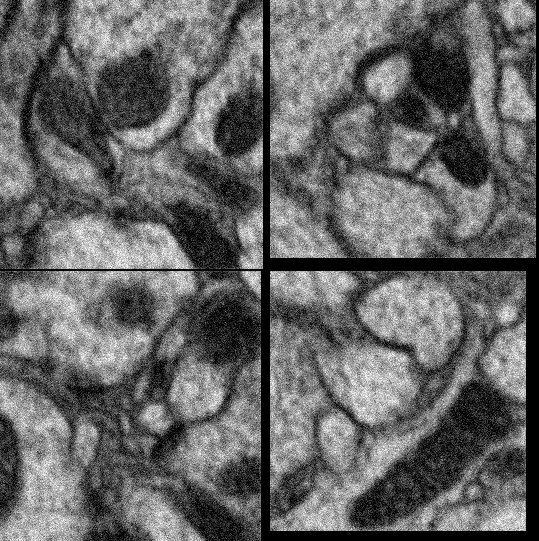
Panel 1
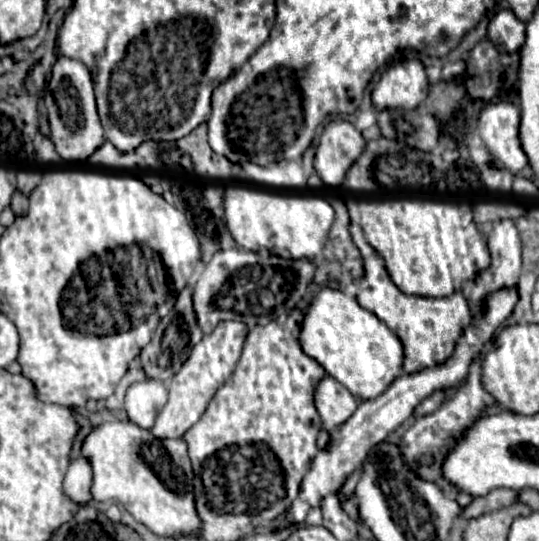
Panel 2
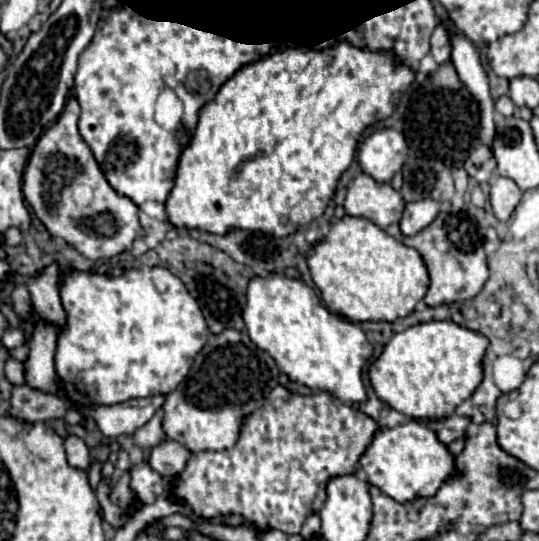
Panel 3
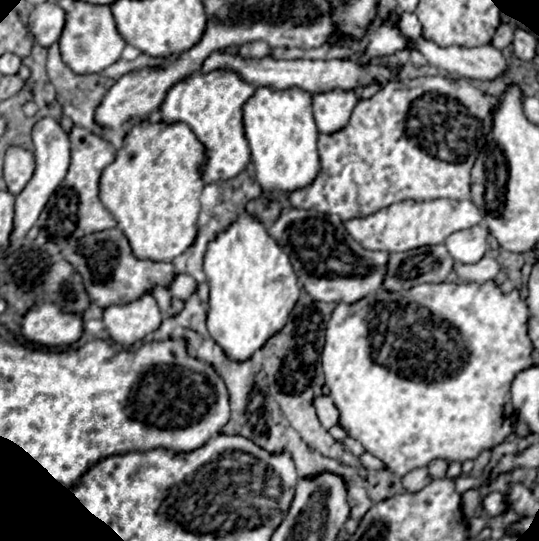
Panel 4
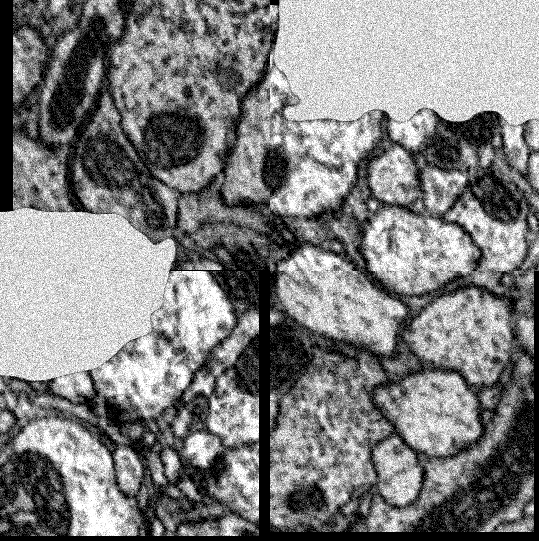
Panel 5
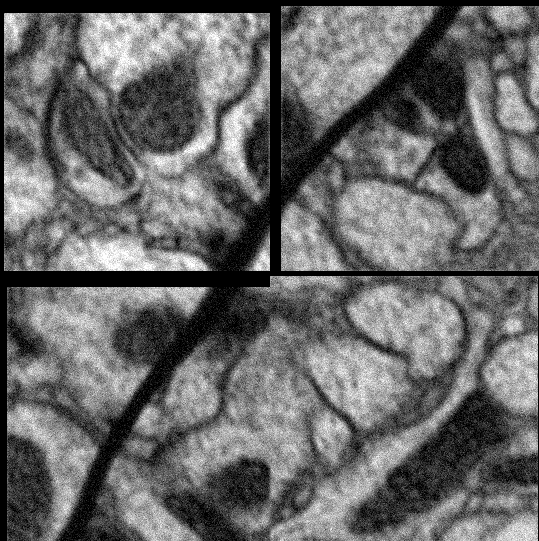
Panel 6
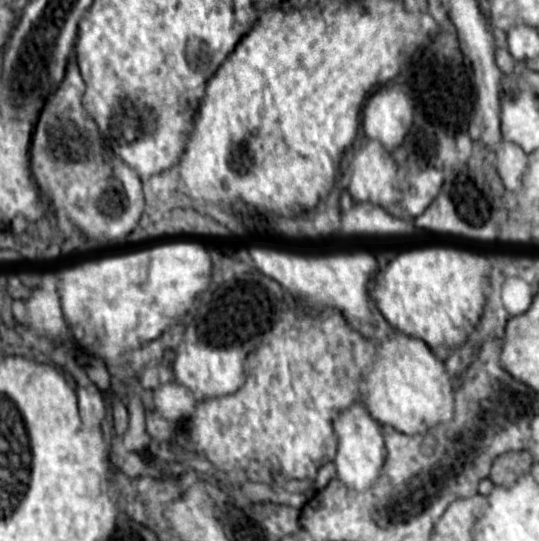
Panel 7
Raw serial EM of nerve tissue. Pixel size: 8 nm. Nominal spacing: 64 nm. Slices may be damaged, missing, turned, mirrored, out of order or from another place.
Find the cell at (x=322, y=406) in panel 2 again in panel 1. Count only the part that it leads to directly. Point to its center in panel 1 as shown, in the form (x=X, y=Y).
(x=338, y=436)

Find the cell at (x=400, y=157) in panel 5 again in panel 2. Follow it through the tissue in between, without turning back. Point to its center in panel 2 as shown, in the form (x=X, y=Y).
(x=340, y=144)

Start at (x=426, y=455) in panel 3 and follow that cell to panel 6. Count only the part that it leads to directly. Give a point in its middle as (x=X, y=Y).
(x=366, y=384)

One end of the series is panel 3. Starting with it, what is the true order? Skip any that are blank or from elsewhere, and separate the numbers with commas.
3, 7, 5, 1, 6, 4, 2

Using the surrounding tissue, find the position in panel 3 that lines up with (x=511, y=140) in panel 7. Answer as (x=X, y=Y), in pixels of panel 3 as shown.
(x=507, y=178)

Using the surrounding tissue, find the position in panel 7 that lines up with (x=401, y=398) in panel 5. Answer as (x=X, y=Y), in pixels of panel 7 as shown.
(x=363, y=361)

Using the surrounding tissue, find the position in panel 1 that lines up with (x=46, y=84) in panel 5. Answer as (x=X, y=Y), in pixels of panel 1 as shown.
(x=6, y=36)

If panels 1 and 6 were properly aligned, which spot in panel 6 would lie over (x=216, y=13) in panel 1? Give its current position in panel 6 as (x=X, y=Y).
(x=236, y=34)

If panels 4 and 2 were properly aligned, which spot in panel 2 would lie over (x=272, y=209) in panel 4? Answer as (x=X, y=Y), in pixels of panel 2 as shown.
(x=316, y=285)

